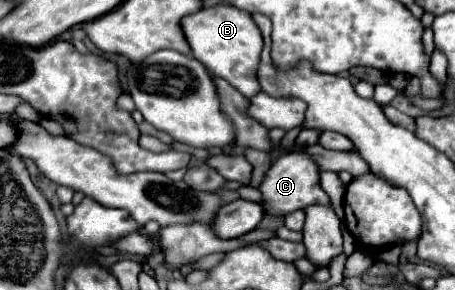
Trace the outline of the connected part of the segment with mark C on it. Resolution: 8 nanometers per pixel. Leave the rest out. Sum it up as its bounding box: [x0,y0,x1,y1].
[261,153,331,217]

